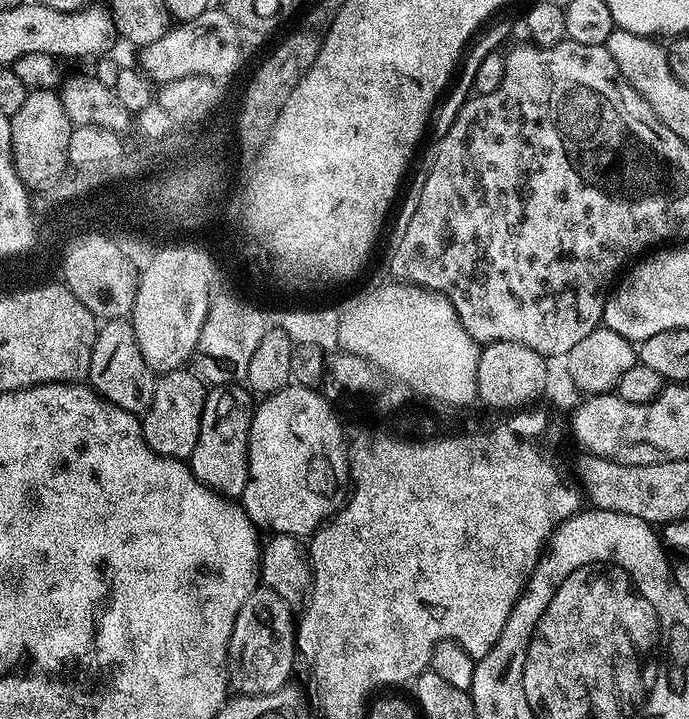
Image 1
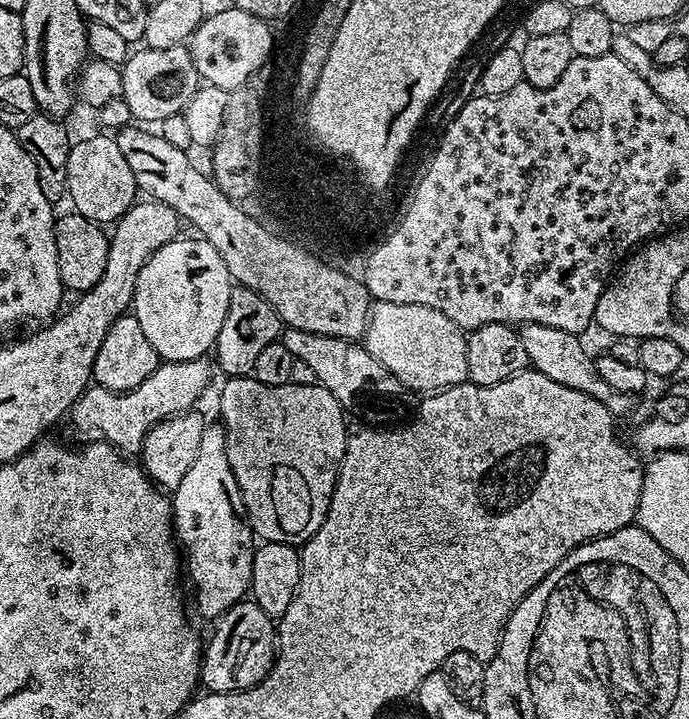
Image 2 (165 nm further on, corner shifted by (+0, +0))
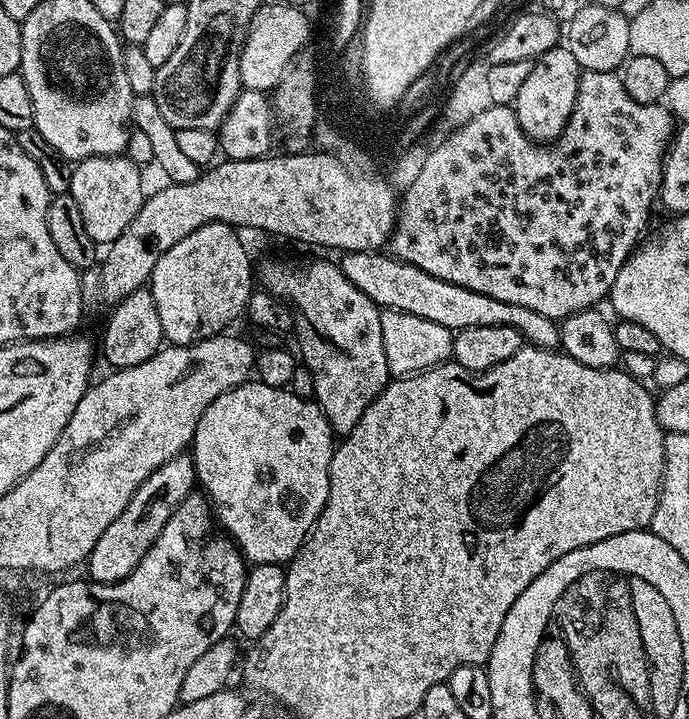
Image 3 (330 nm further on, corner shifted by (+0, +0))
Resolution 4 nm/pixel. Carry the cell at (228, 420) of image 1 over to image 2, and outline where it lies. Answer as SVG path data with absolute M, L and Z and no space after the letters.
M205 423L202 430L202 443L198 445L198 454L194 458L186 478L175 488L170 496L172 502L172 521L174 535L182 545L186 557L186 576L192 579L196 587L196 604L204 616L219 618L228 609L249 595L252 587L252 554L254 551L254 533L248 522L248 513L244 511L242 490L234 478L234 470L228 457L228 433L219 423Z

